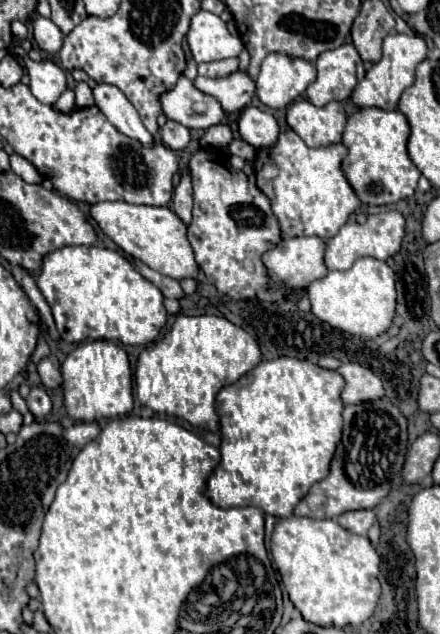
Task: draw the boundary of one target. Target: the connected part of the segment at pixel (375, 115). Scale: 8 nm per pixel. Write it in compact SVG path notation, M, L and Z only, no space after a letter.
M360 108L348 118L342 136L342 144L348 148L348 156L342 160L342 172L362 204L396 204L414 194L420 172L406 152L408 134L408 120L398 110L386 112L380 108Z

